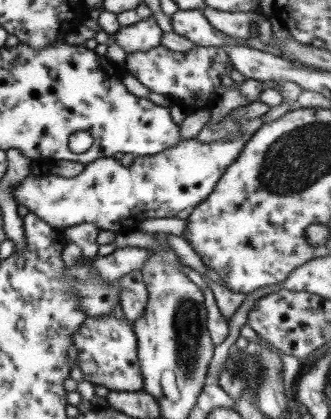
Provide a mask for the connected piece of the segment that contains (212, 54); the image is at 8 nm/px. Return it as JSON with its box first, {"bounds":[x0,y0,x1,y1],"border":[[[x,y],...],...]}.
{"bounds":[125,44,234,108],"border":[[[159,44],[153,49],[133,52],[126,55],[125,69],[134,75],[151,92],[161,95],[173,95],[185,105],[213,108],[217,101],[217,87],[222,84],[221,76],[232,72],[234,66],[221,47],[197,46],[189,51],[178,52]]]}

